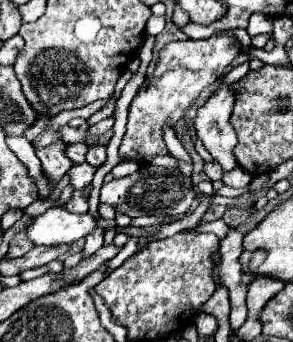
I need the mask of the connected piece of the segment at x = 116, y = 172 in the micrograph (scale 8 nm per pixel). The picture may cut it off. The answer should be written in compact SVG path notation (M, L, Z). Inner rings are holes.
M119 162L119 164L111 170L111 174L113 174L113 178L125 178L125 176L137 172L137 170L139 170L139 164L135 164L135 162Z

